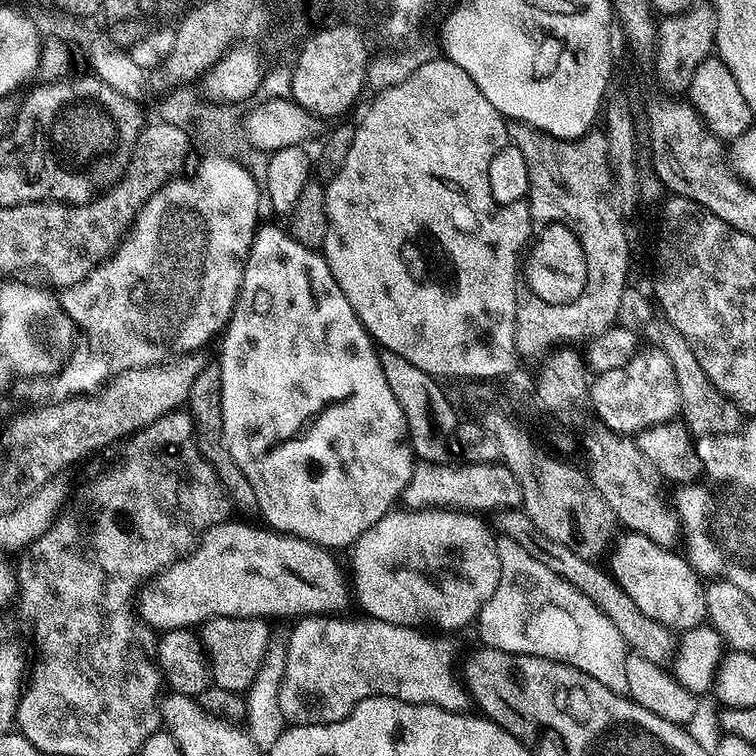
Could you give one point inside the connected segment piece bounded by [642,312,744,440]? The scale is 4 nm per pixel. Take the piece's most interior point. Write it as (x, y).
(706, 412)

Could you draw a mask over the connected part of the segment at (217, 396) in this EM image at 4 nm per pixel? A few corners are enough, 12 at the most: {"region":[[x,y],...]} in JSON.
{"region":[[205,362],[186,401],[198,450],[233,503],[256,508],[254,486],[222,434],[222,370]]}

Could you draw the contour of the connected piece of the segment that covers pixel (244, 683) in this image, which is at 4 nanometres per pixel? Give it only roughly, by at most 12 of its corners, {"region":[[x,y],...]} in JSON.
{"region":[[215,616],[200,636],[215,687],[247,693],[273,647],[267,619]]}

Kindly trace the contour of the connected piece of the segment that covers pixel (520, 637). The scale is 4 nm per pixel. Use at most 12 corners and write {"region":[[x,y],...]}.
{"region":[[497,539],[481,645],[627,693],[628,643],[569,580]]}

